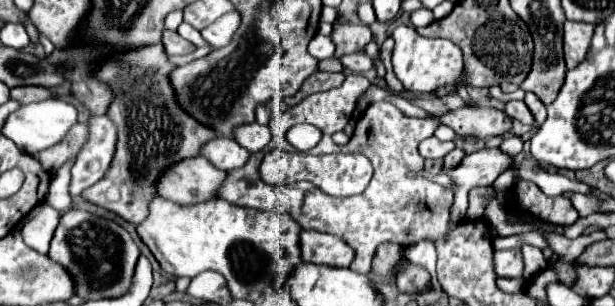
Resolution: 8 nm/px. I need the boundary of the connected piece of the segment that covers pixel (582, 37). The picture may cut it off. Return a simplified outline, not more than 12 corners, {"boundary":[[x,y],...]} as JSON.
{"boundary":[[563,23],[567,69],[577,67],[589,51],[593,23]]}

